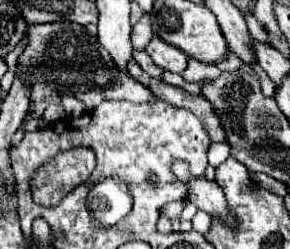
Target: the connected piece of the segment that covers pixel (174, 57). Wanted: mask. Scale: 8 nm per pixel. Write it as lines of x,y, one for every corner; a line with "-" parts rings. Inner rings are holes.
154,37
148,47
146,53
152,57
152,61
162,67
164,71
172,71
172,73
182,73
188,65
188,57
186,53
182,53
180,49
174,49
172,45
166,45
164,41
160,41
158,37

